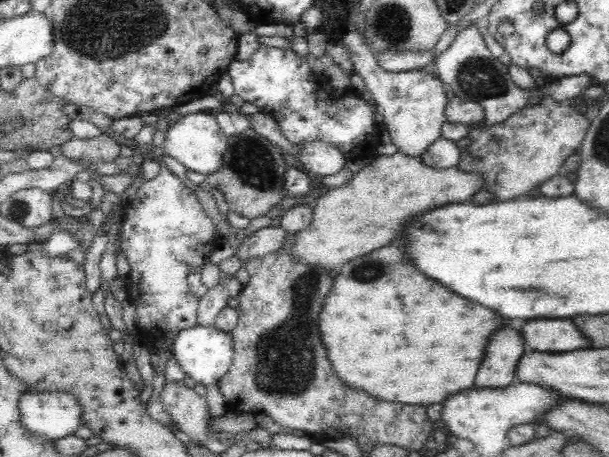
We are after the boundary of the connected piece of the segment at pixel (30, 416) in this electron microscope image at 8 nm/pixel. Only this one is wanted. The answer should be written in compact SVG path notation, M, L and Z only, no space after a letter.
M26 391L18 397L18 411L21 415L21 423L26 430L30 430L34 436L44 438L46 440L56 440L72 434L74 429L78 429L82 420L82 407L77 397L66 392L42 392L34 393Z

